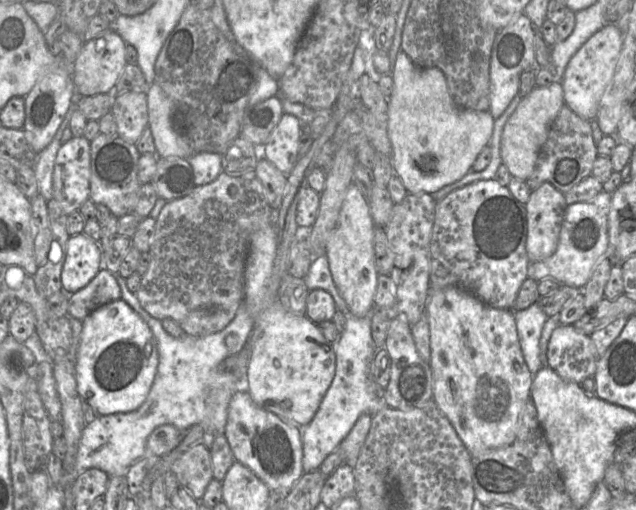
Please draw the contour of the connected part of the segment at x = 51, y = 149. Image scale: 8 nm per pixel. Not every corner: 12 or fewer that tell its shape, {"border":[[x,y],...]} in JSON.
{"border":[[71,103],[52,141],[38,154],[38,191],[53,198],[54,164],[77,103]]}

